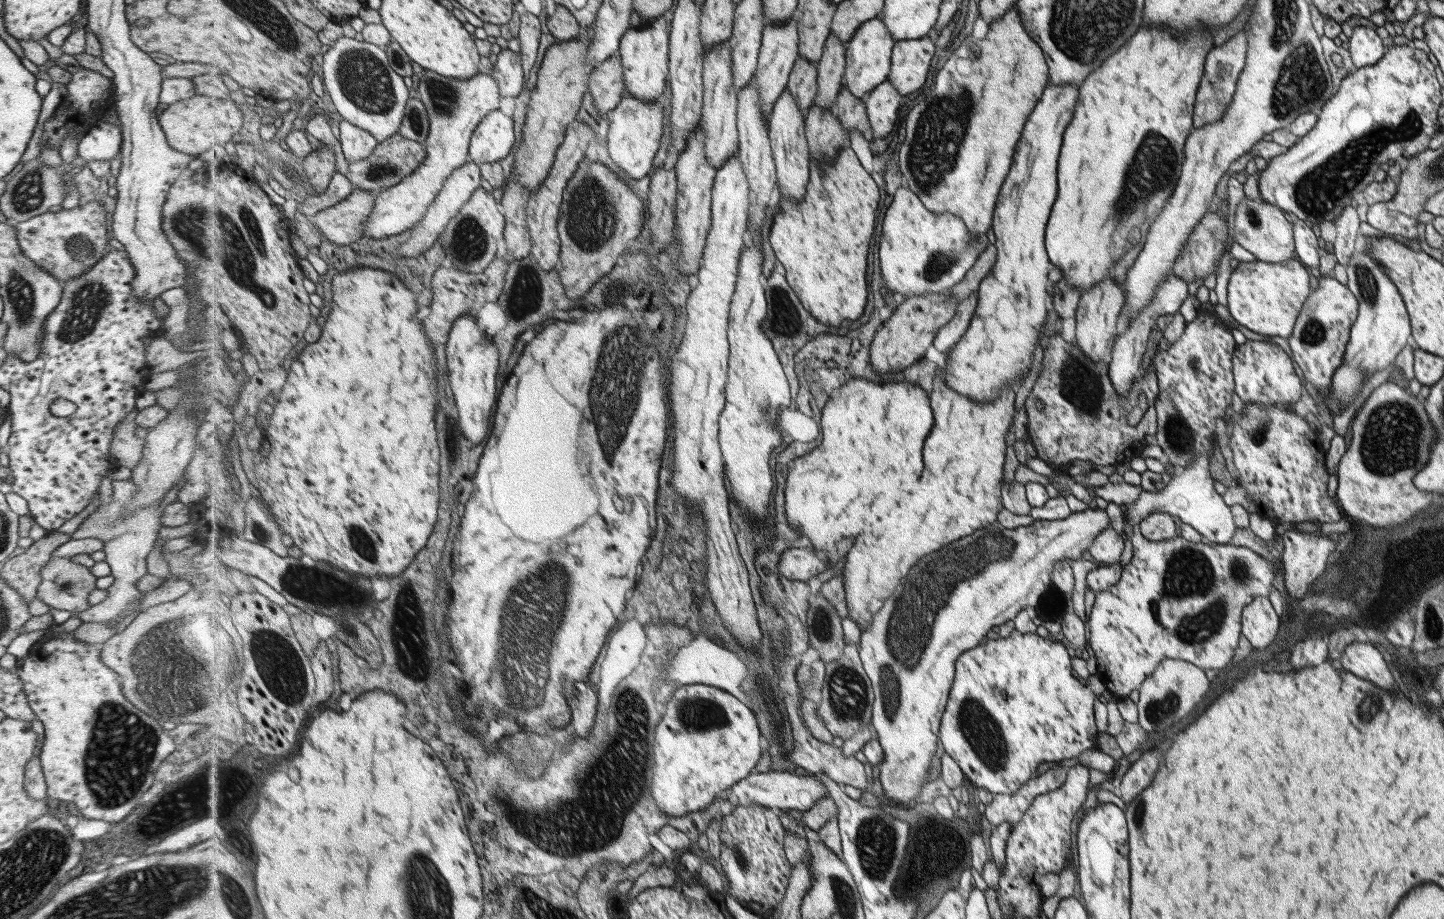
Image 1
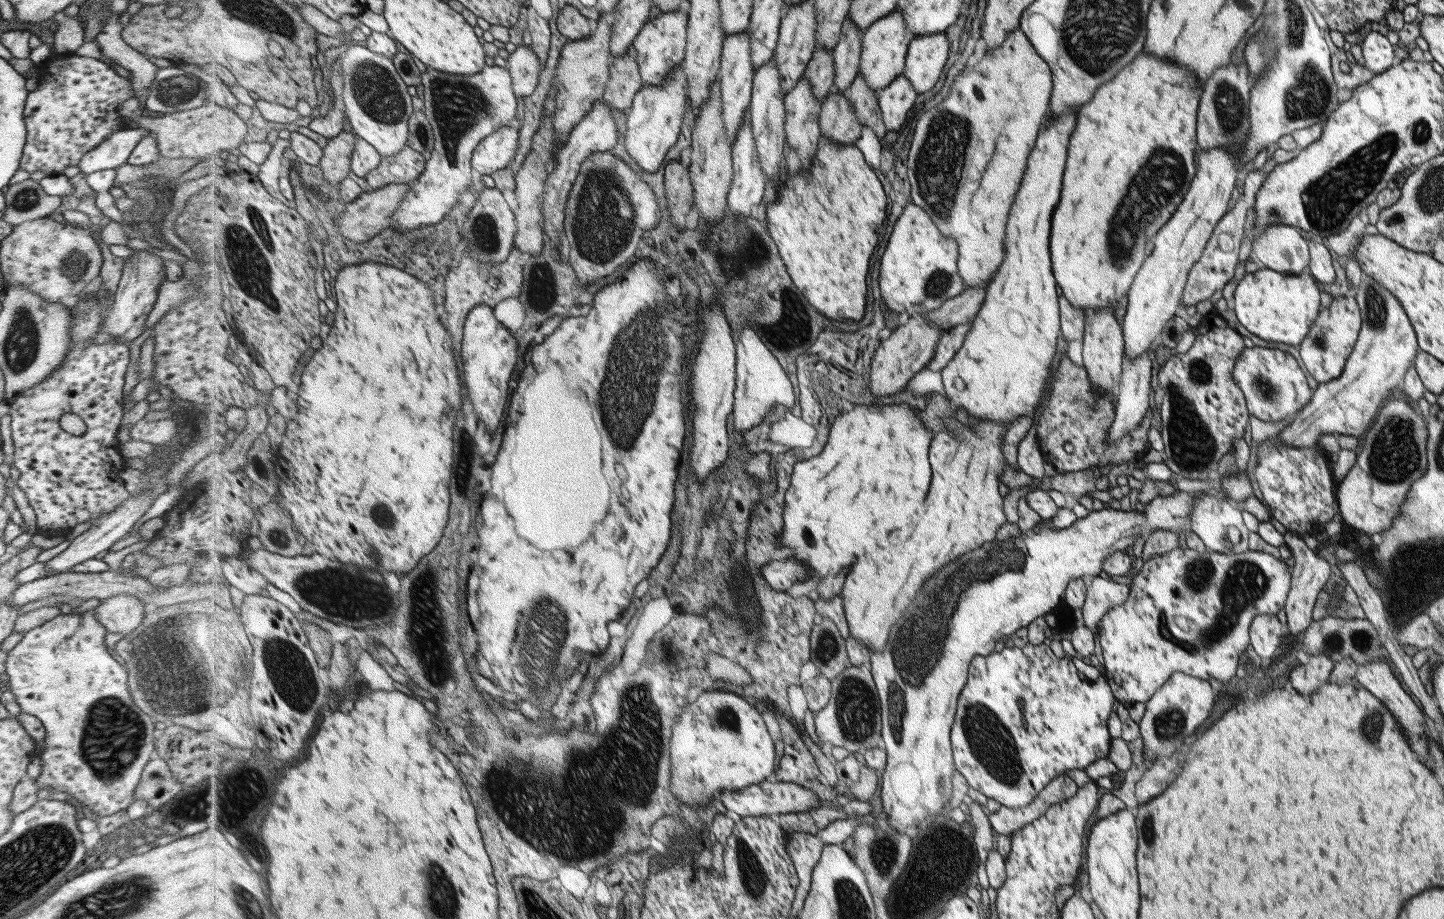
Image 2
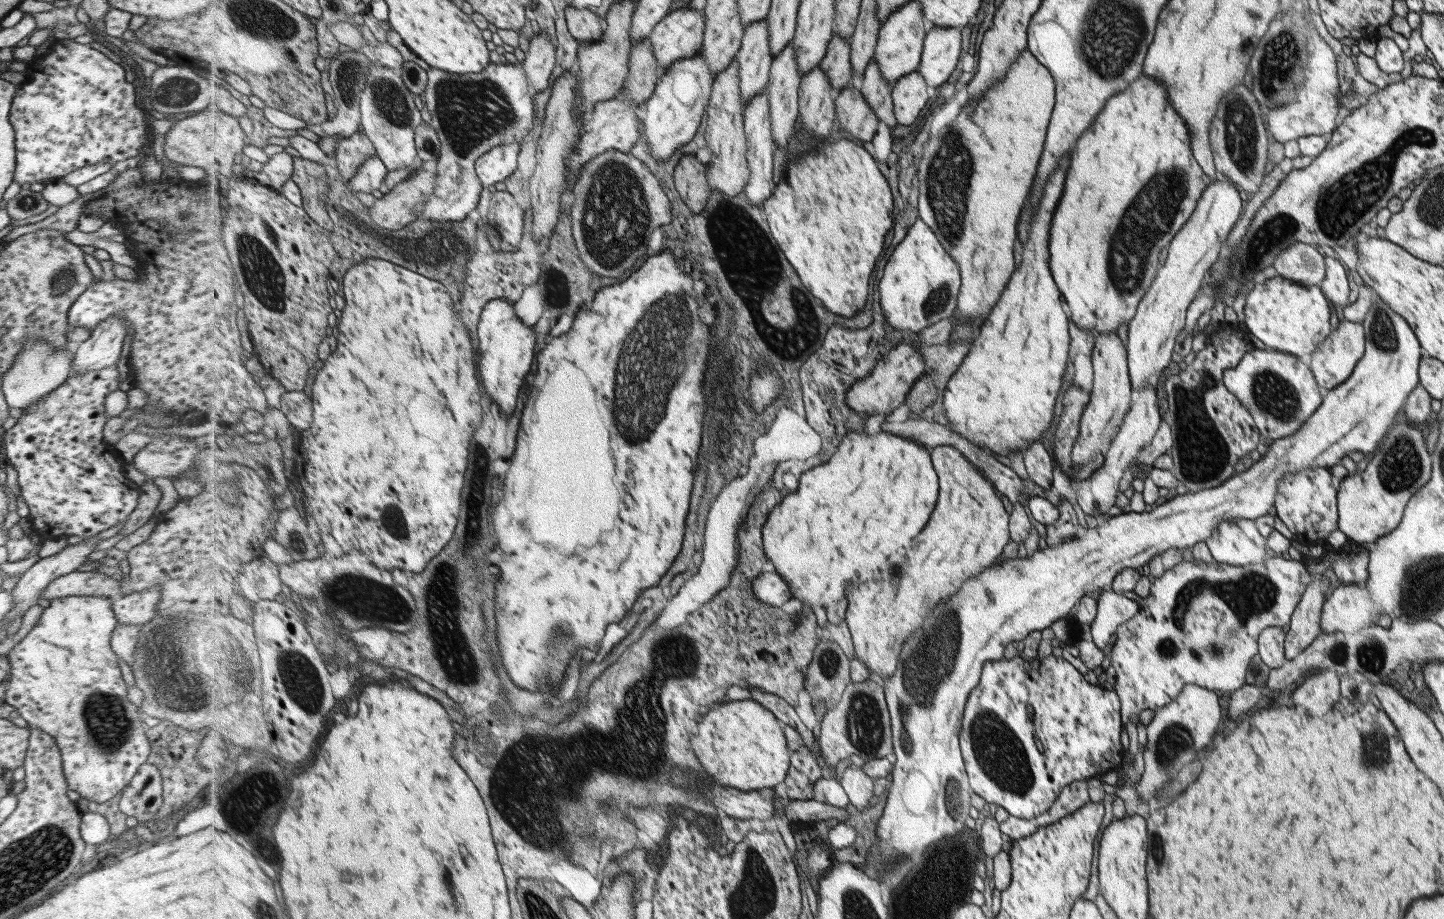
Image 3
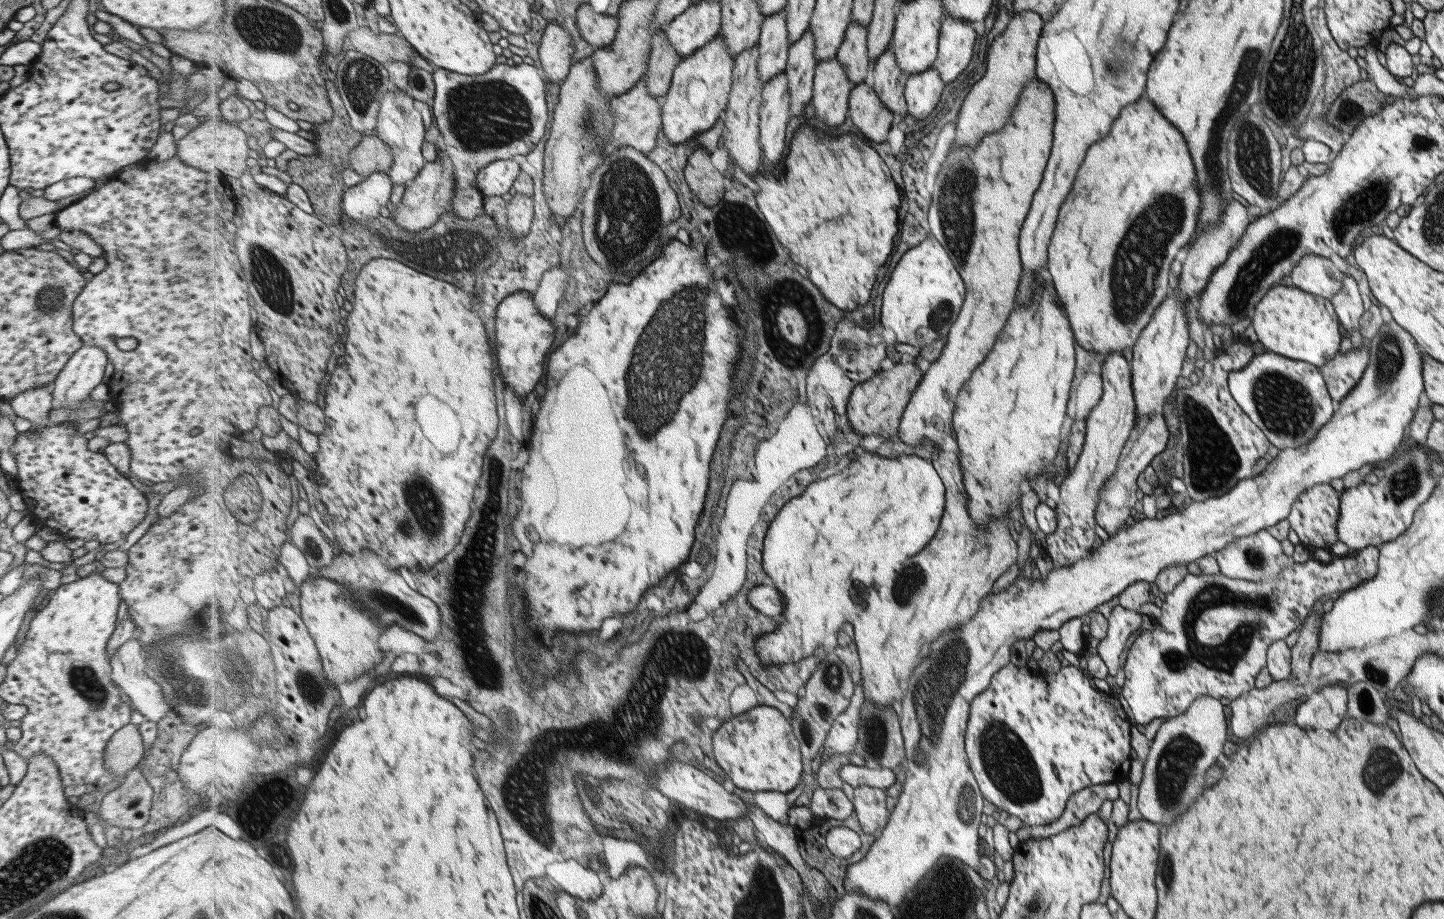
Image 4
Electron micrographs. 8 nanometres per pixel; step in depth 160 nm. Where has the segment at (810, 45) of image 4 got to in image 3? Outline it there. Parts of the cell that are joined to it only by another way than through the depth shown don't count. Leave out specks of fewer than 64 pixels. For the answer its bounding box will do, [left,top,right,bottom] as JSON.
[765,43,802,147]

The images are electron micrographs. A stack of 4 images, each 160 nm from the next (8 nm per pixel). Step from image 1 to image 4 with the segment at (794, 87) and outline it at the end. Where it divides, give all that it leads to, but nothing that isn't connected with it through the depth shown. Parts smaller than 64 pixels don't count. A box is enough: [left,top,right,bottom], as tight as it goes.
[838,22,871,83]

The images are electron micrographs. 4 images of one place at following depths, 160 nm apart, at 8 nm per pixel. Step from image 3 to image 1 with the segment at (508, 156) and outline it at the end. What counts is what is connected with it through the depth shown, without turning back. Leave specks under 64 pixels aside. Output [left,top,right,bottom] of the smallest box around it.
[470,110,515,164]

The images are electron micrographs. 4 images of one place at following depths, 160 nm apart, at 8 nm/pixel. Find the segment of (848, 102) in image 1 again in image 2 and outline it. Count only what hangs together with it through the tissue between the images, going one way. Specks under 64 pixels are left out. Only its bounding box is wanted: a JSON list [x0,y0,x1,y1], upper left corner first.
[845,75,886,139]

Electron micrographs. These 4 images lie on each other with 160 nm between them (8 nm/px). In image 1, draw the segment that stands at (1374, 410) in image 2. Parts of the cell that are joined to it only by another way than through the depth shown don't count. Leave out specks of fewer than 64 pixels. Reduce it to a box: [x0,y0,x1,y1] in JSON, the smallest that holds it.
[1320,250,1411,416]

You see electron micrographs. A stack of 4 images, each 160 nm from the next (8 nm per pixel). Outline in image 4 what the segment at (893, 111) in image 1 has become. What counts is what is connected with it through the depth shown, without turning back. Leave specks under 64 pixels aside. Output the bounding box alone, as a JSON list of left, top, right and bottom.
[903,68,945,120]

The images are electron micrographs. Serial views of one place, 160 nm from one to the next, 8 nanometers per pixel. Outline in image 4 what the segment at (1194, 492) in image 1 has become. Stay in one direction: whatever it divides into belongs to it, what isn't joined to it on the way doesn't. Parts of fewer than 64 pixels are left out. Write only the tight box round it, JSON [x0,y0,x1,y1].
[1212,529,1294,580]

